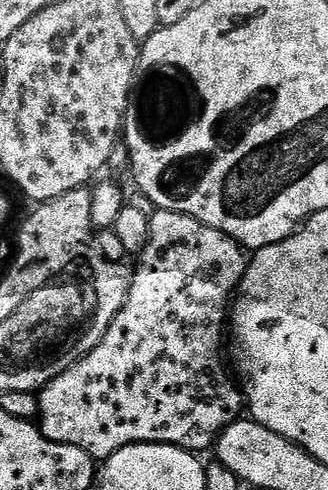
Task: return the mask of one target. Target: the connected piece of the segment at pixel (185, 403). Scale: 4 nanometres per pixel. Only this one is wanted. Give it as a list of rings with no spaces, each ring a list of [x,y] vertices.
[[[153,210],[150,215],[150,237],[146,245],[141,249],[134,263],[132,284],[130,293],[126,297],[126,305],[110,321],[110,329],[106,329],[106,337],[86,357],[82,357],[66,373],[54,377],[39,392],[40,413],[38,426],[40,432],[50,441],[58,441],[66,445],[81,447],[93,461],[109,459],[118,449],[129,447],[135,443],[165,443],[171,447],[181,447],[183,451],[201,453],[213,446],[220,434],[232,423],[241,418],[246,407],[244,392],[232,380],[228,367],[224,364],[224,322],[228,319],[228,302],[237,294],[240,282],[244,280],[244,271],[248,267],[245,248],[241,247],[235,239],[218,229],[210,229],[202,221],[198,221],[189,215],[183,215],[177,211]]]

